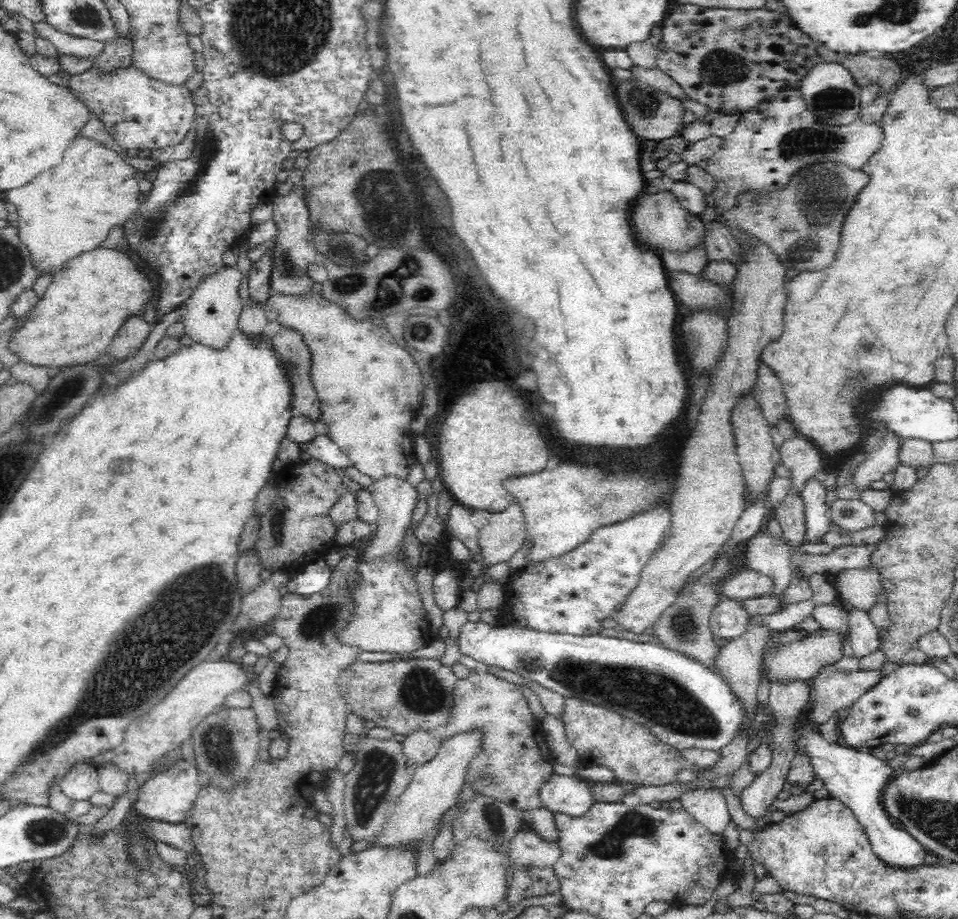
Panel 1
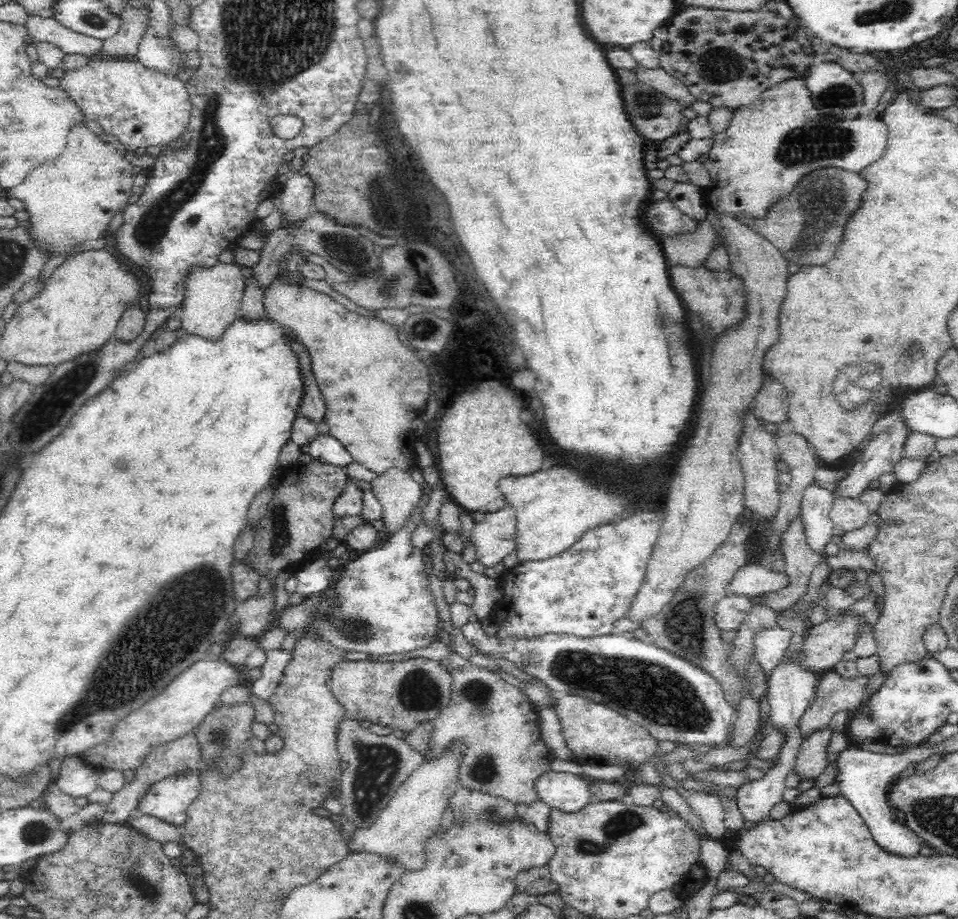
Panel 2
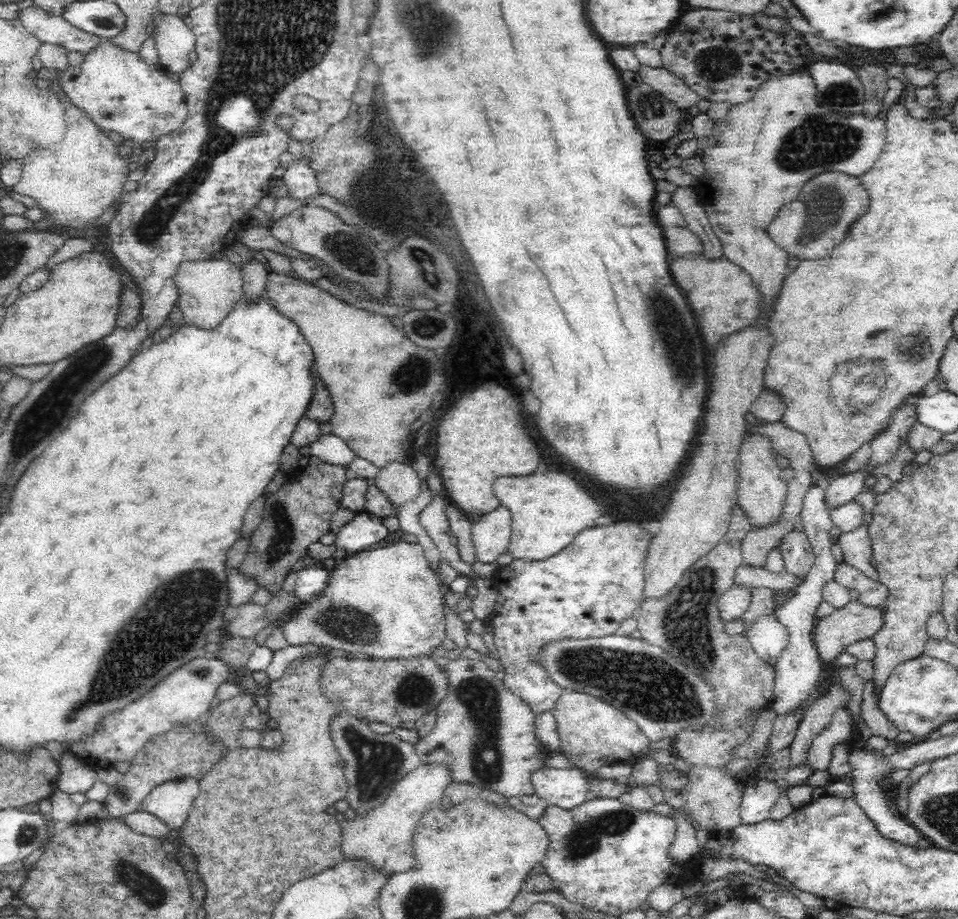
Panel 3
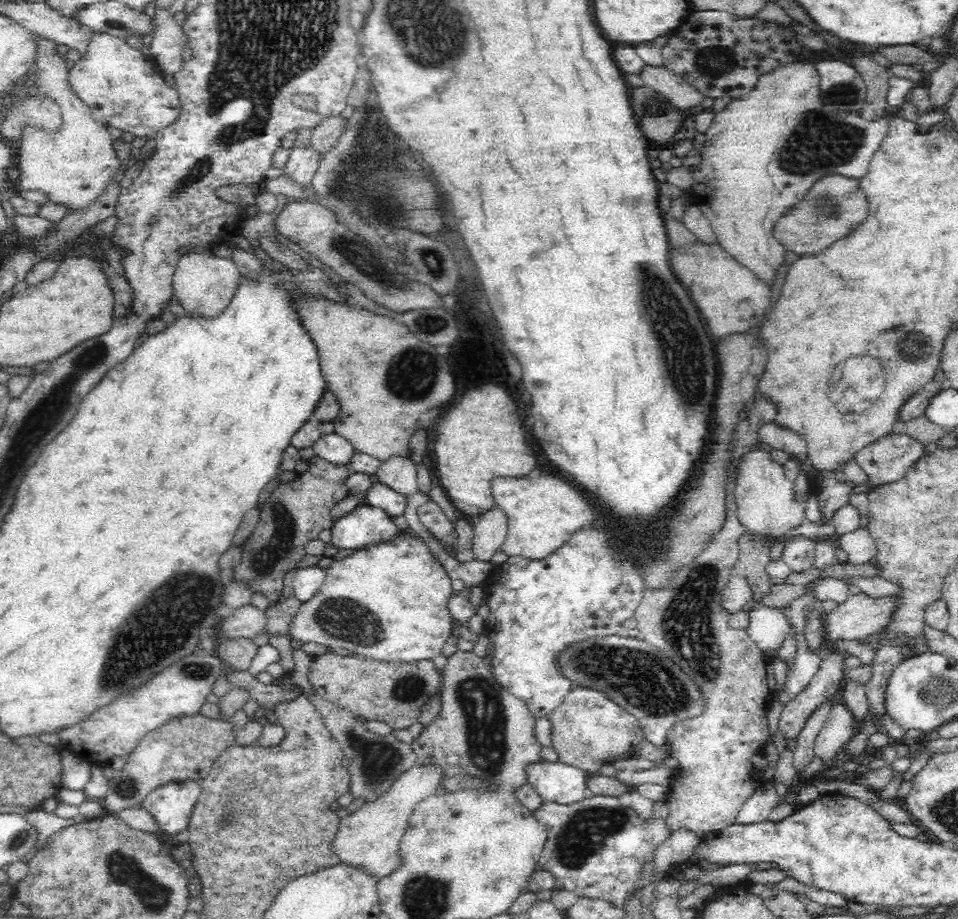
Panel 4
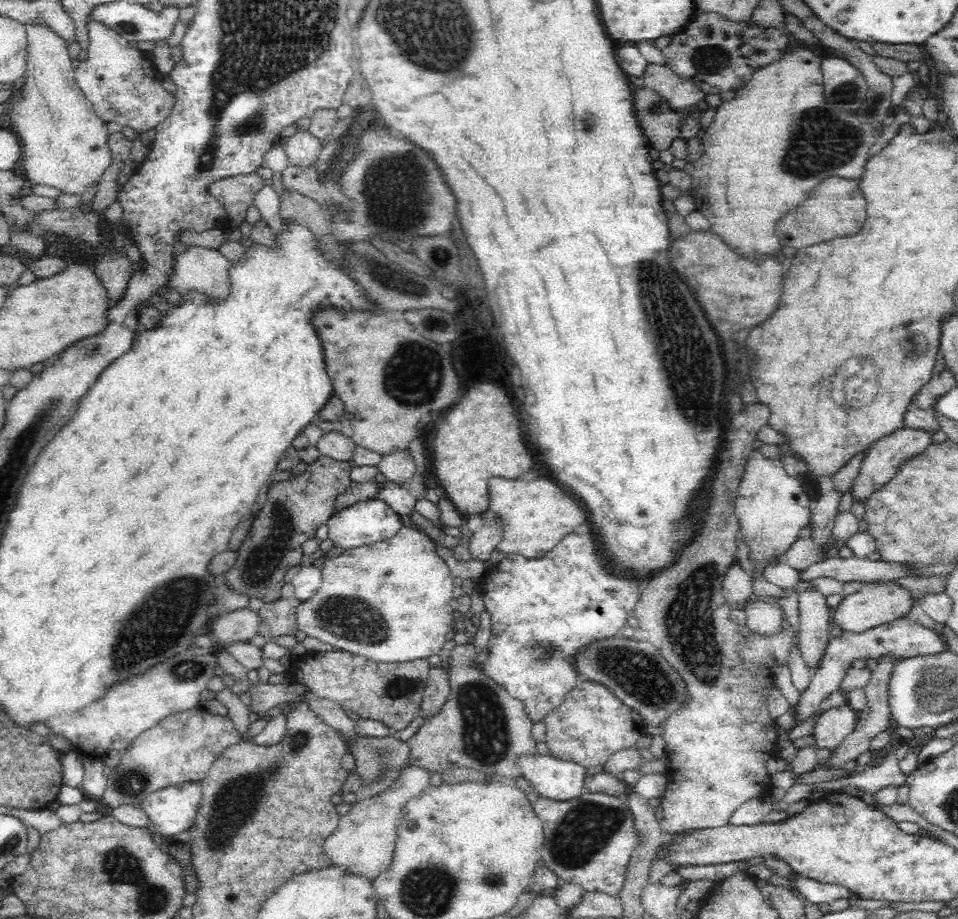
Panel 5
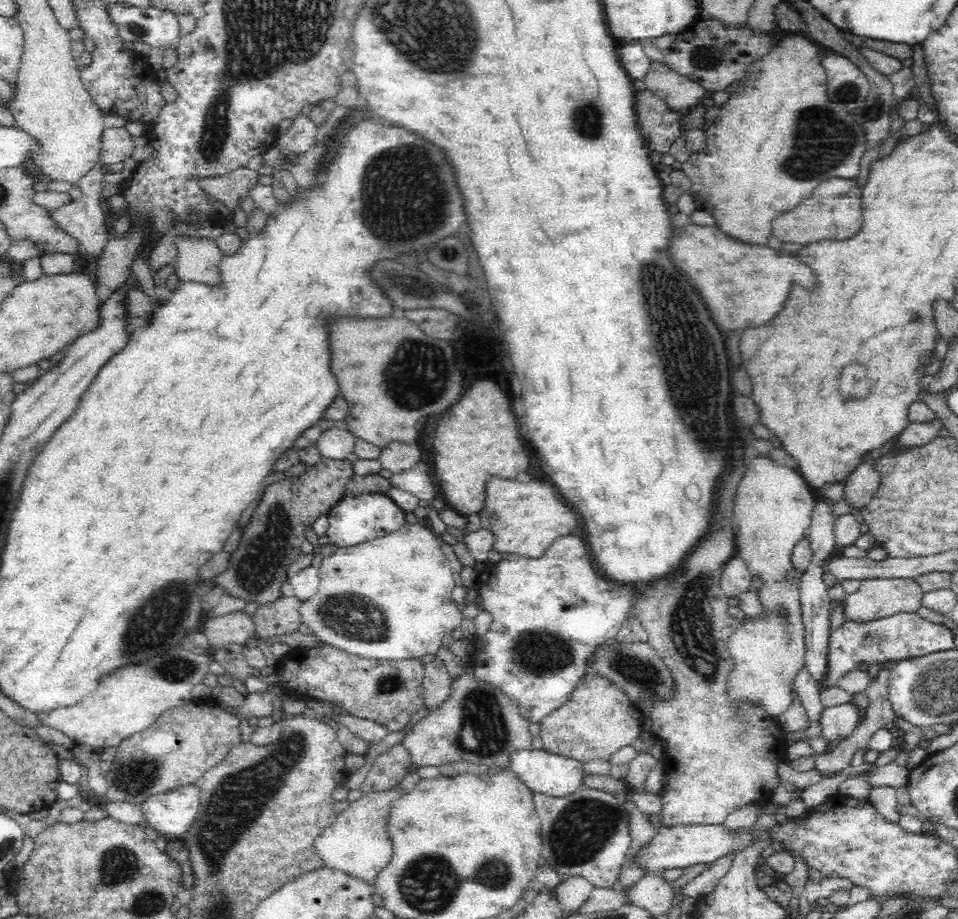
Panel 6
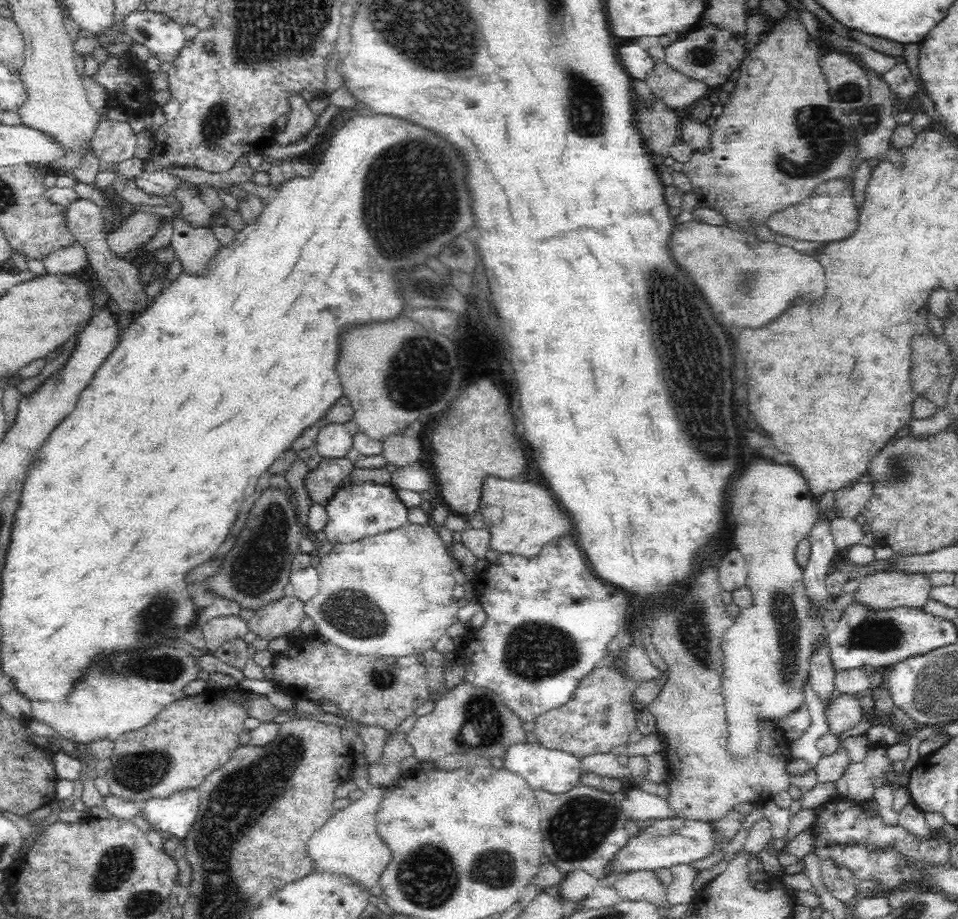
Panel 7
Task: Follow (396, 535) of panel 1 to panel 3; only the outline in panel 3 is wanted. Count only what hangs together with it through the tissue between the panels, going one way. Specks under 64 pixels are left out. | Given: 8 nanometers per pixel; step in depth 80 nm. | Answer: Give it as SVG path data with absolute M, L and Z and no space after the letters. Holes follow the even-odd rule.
M402 462L386 464L374 478L374 484L399 508L420 494L420 479L416 470Z

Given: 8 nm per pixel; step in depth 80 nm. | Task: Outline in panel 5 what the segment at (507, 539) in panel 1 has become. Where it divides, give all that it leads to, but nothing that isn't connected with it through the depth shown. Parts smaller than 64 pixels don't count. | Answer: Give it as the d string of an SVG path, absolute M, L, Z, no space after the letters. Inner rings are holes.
M490 512L482 514L482 526L470 535L468 548L474 560L489 562L490 554L500 542L501 527L493 514Z

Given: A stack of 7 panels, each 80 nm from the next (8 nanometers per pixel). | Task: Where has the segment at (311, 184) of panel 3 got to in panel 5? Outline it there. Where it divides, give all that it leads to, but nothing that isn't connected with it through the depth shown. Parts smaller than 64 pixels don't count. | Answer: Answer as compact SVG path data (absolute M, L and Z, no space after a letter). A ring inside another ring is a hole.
M299 124L290 137L281 139L279 143L286 151L288 162L292 165L309 167L318 160L321 152L318 137L310 129L304 130Z

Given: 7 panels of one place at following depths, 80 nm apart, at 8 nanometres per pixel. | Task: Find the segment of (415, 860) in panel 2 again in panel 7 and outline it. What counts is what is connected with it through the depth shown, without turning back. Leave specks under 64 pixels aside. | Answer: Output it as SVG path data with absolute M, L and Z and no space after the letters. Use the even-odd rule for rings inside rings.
M364 786L359 799L336 811L318 832L308 838L306 848L314 872L328 872L332 876L340 876L360 884L366 889L379 885L382 872L391 860L389 848L376 836L375 831L374 813L381 794L381 788Z

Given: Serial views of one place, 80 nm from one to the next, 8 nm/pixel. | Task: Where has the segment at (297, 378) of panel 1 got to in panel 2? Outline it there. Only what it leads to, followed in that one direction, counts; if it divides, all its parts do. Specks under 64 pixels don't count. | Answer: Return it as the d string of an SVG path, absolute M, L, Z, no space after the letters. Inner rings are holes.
M296 338L296 342L292 342L292 347L296 349L296 353L300 355L300 365L302 365L302 375L304 375L304 400L300 404L299 416L312 419L318 423L326 418L326 399L316 383L314 378L314 371L312 371L311 358L309 353L299 343Z

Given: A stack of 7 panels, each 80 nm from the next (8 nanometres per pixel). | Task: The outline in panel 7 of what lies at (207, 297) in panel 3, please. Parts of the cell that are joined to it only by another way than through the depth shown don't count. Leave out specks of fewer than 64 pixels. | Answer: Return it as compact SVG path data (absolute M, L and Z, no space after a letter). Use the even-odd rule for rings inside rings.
M176 216L172 220L174 233L170 246L180 260L182 271L200 273L208 260L221 247L211 226L194 226L184 217Z

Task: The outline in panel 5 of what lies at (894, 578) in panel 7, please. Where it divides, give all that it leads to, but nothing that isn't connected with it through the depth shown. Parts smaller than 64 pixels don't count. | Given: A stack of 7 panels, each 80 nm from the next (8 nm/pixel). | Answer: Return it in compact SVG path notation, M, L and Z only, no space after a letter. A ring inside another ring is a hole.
M896 582L863 584L858 592L844 595L841 603L833 610L832 621L838 624L842 631L860 632L877 624L894 620L896 617L908 615L917 601L913 592Z

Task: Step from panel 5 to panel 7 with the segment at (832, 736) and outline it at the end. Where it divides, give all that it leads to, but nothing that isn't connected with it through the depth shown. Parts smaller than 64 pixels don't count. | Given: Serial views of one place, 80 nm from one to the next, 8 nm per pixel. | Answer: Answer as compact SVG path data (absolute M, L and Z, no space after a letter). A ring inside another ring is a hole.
M846 693L834 699L829 712L826 713L830 732L838 735L854 728L858 722L865 719L861 703L862 699Z

